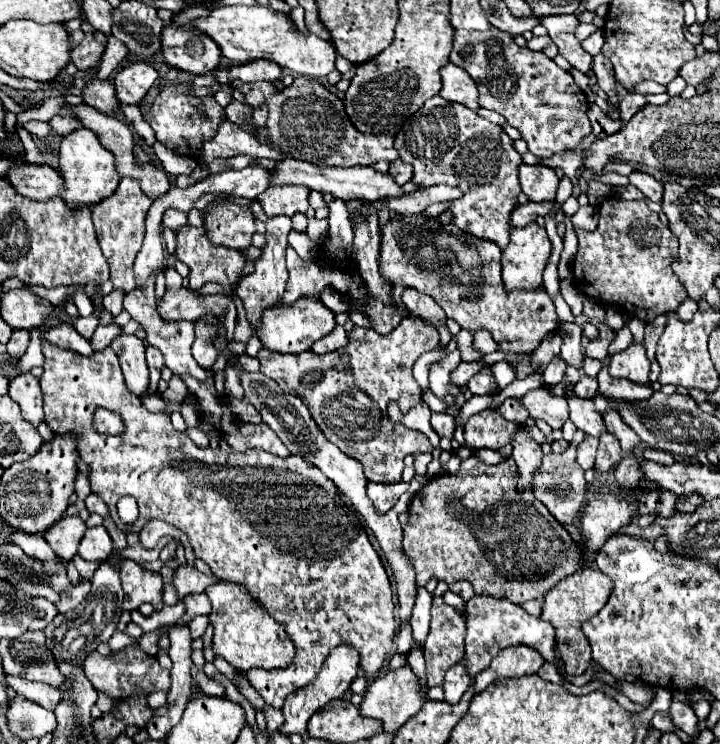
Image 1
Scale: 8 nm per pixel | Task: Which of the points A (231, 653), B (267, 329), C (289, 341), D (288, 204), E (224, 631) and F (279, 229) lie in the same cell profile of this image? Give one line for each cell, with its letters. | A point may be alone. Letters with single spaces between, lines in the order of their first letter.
A E
B C
D
F

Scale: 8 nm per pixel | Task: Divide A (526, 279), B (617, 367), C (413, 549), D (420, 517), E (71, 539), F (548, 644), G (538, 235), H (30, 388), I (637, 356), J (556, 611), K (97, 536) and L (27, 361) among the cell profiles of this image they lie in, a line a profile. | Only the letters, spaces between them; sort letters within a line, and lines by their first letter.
A G
B I
C D
E
F
H
J
K
L

